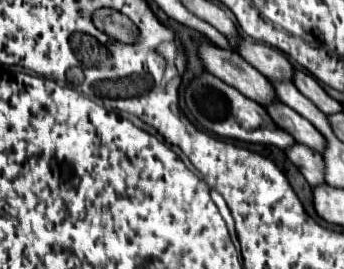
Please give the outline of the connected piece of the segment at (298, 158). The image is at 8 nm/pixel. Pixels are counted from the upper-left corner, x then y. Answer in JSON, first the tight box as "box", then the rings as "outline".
{"box":[285,143,325,187],"outline":[[[295,143],[285,153],[293,161],[293,165],[297,165],[297,169],[303,173],[311,187],[319,187],[325,183],[325,163],[317,151],[309,149],[307,145]]]}

